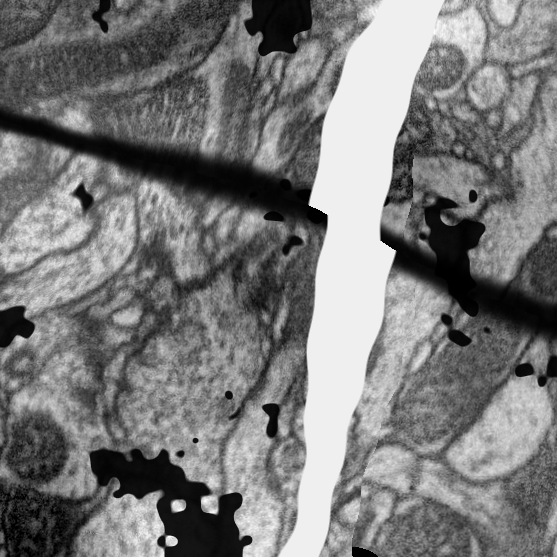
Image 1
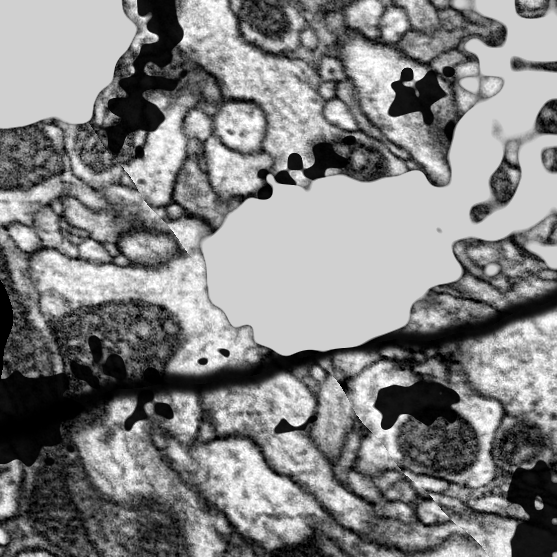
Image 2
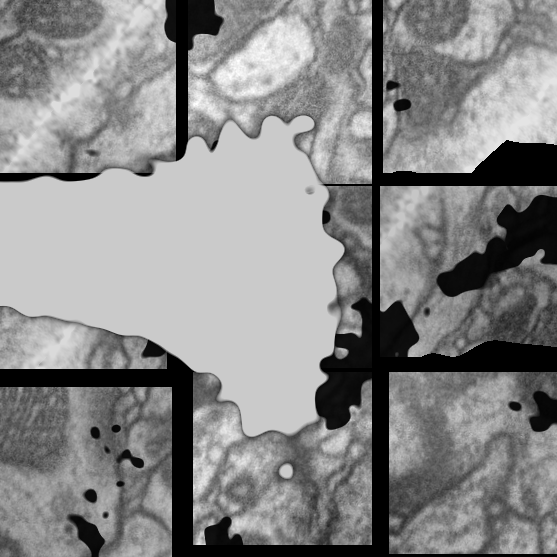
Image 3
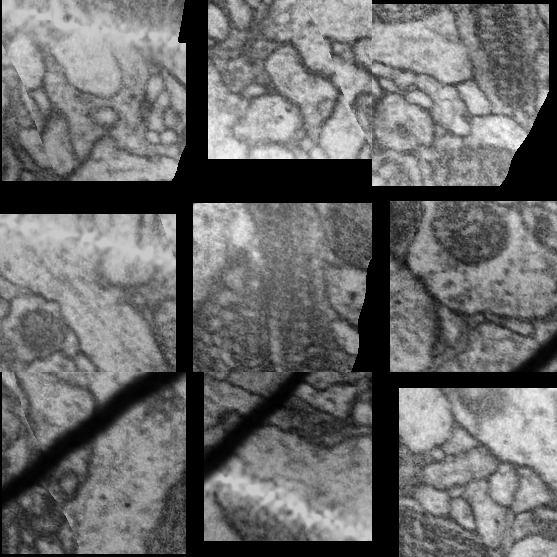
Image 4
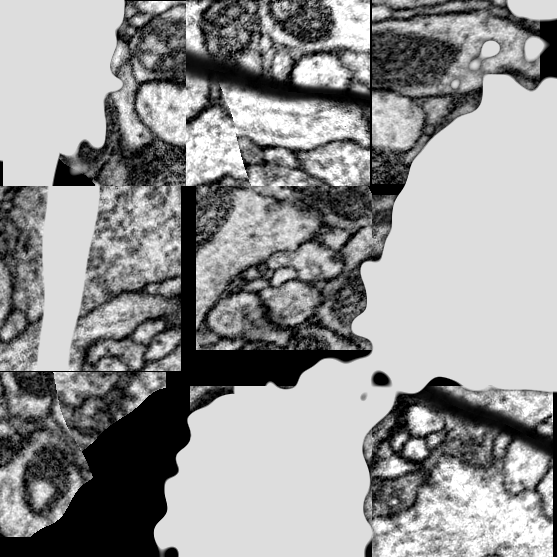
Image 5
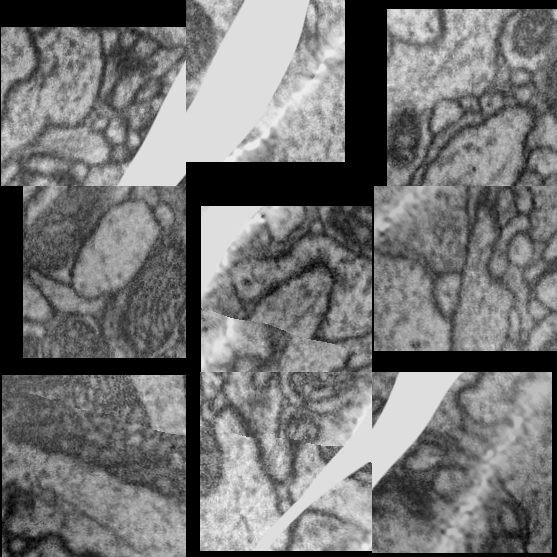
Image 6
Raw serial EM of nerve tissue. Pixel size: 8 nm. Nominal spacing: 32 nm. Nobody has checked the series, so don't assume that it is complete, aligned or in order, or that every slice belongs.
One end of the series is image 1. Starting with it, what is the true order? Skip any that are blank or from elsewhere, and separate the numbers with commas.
1, 3, 5, 4, 6, 2

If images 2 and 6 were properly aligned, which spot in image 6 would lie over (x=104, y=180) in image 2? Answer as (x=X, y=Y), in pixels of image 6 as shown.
(x=282, y=389)

